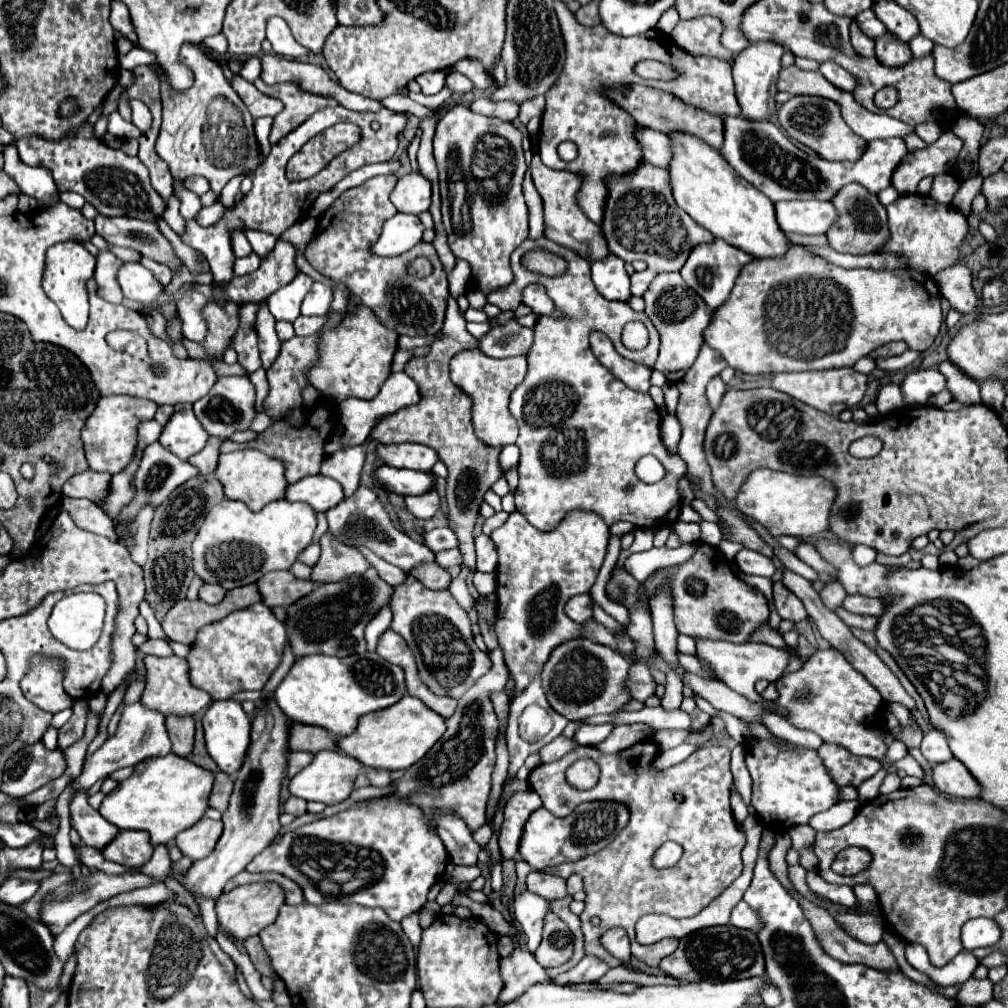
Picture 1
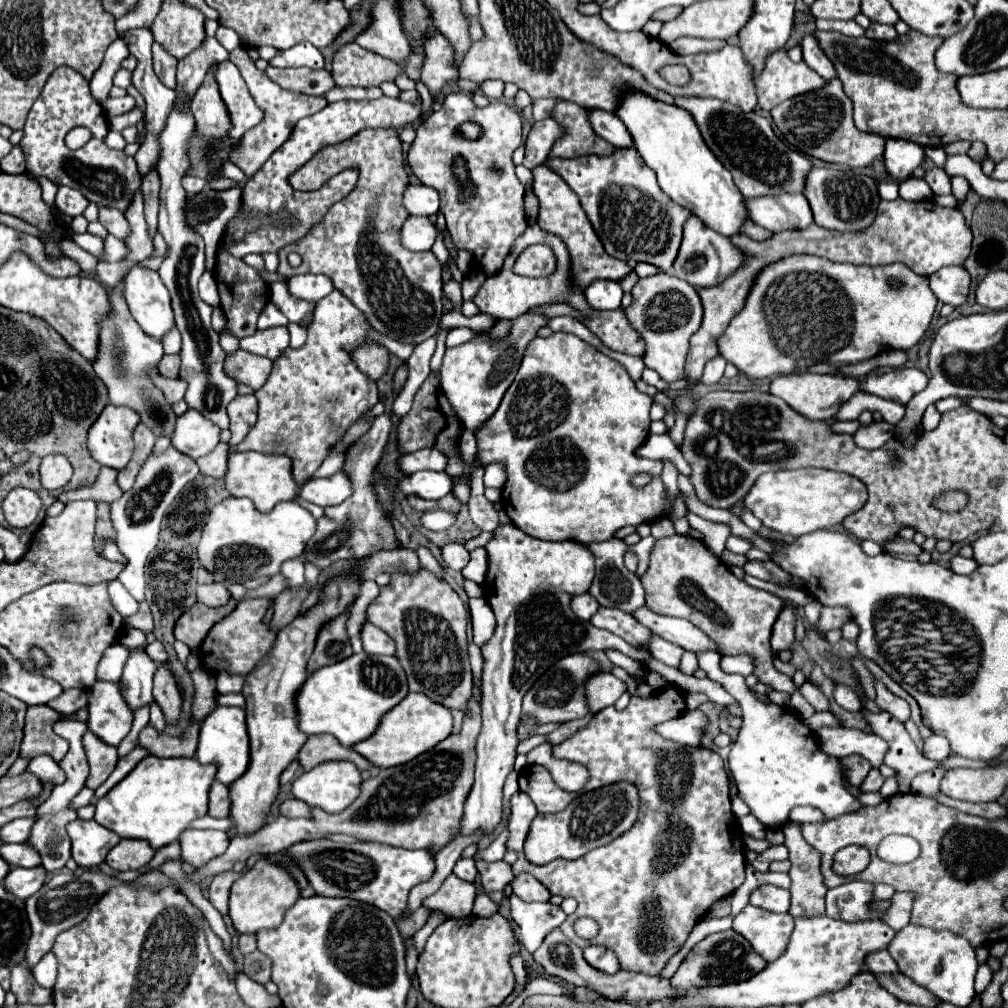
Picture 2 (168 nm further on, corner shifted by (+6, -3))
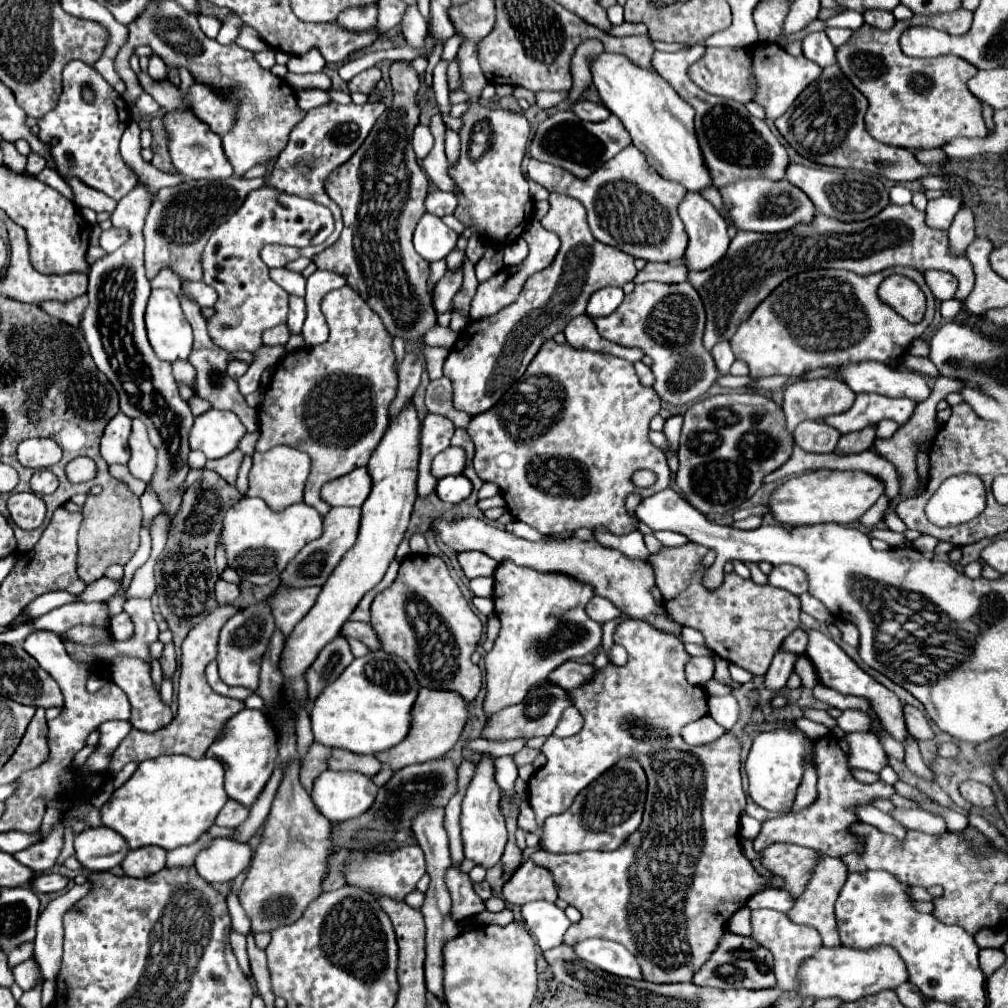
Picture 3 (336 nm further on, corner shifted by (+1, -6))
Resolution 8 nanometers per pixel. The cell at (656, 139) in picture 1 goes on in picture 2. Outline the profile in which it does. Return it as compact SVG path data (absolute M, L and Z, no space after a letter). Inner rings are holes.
M590 110L588 114L590 114L592 128L596 130L598 136L608 140L616 148L634 148L634 140L630 136L628 128L624 128L624 122L616 114L598 112L598 110Z

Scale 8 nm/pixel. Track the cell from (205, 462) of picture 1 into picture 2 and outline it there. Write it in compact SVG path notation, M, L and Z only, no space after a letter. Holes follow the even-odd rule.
M218 444L210 454L202 456L196 460L200 474L212 476L212 478L222 478L226 474L226 460L228 460L228 444Z

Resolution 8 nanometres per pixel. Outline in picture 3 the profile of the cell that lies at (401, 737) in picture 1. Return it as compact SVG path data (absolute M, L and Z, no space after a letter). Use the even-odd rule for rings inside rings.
M423 687L419 691L417 703L413 705L413 731L409 731L409 739L405 739L405 743L399 743L397 747L393 747L393 751L383 751L377 757L381 759L383 765L391 767L393 771L407 767L407 765L441 759L447 751L451 751L455 747L467 721L469 721L469 705L459 693Z

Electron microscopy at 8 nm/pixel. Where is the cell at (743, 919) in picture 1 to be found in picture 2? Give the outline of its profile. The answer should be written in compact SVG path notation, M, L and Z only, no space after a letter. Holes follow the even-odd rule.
M748 904L734 916L732 930L742 934L768 962L776 960L784 952L792 932L792 920L794 918L790 914L772 914Z

